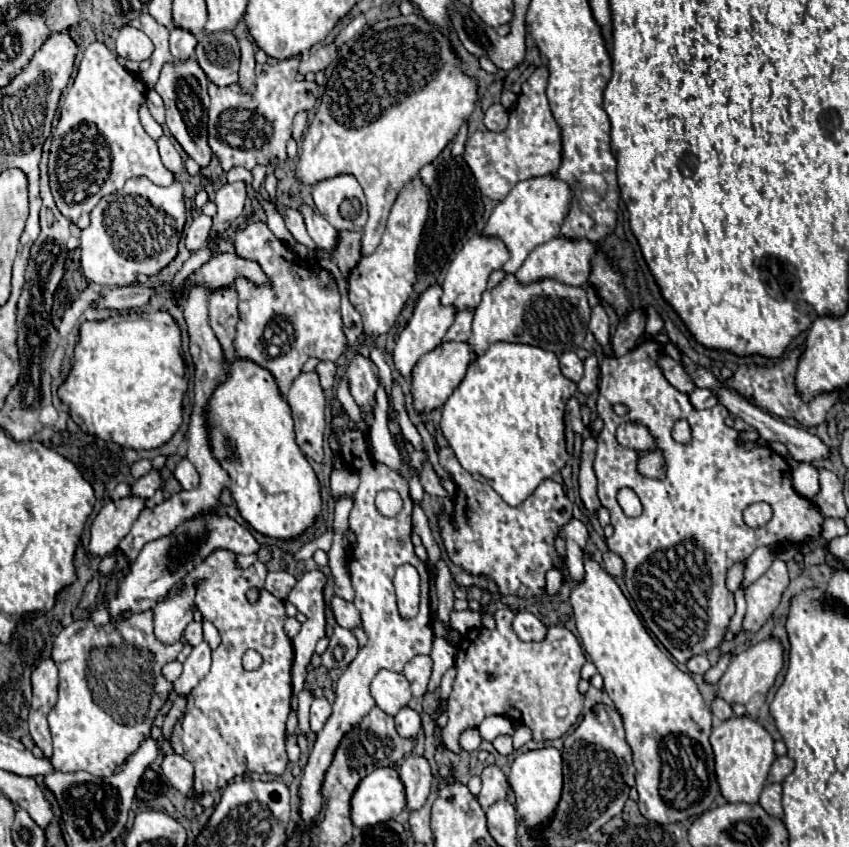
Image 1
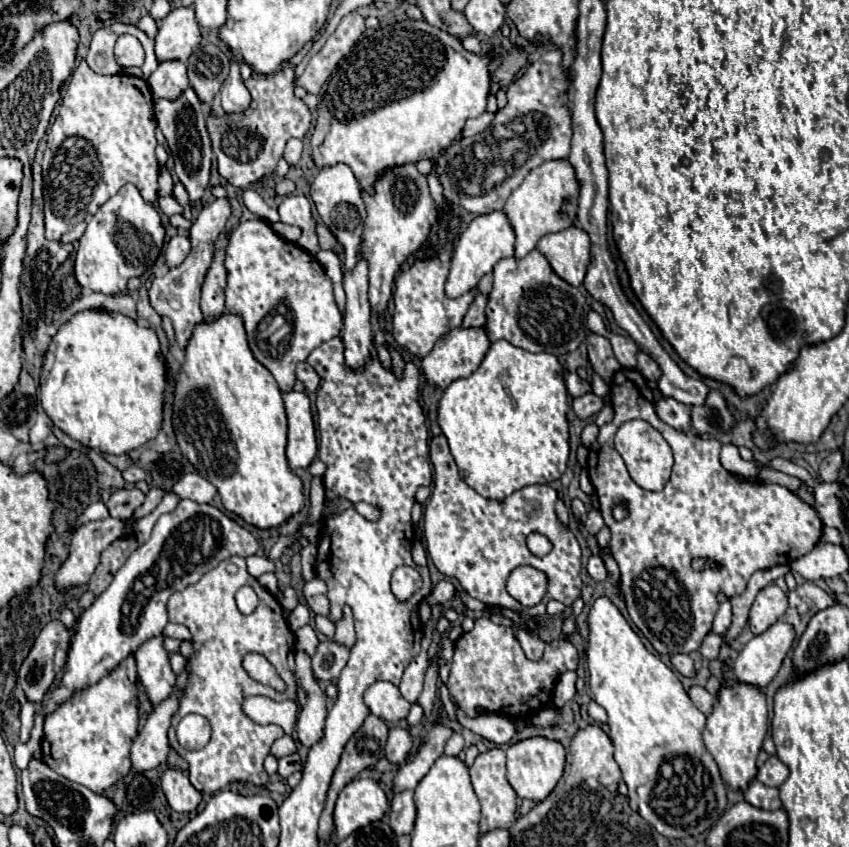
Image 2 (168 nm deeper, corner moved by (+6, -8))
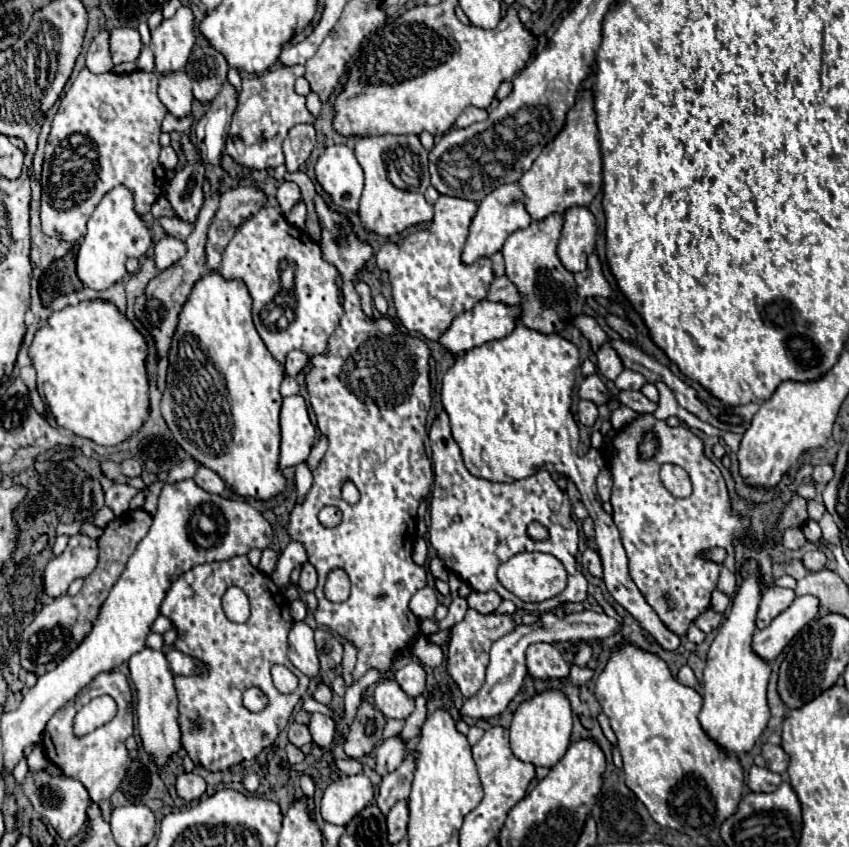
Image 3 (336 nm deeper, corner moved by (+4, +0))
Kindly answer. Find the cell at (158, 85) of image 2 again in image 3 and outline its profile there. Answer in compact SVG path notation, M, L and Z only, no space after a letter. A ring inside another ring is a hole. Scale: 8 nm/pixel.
M171 73L171 77L161 77L159 99L173 117L177 119L187 117L191 113L191 103L193 103L189 77L185 73Z

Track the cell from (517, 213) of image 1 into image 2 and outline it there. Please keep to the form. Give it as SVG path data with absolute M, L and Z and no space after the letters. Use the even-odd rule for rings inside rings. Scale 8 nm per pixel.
M547 161L533 169L523 183L507 199L503 213L515 231L515 259L525 257L535 249L537 241L549 233L557 233L575 223L579 185L569 161ZM571 211L571 217L569 217Z

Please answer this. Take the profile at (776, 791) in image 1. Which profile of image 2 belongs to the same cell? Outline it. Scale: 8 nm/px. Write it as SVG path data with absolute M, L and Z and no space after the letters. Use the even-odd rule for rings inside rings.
M751 781L749 789L745 791L745 801L751 803L753 807L765 809L765 811L777 811L781 809L781 799L779 799L779 789L761 785L761 781Z

